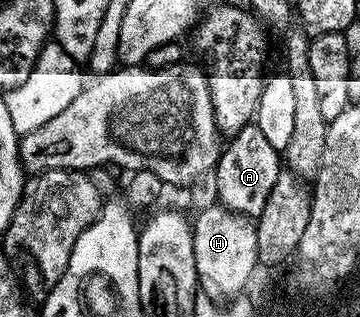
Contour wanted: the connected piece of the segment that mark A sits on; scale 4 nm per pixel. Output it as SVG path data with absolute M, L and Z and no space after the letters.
M253 122L245 124L235 136L229 137L227 144L230 145L221 149L218 163L212 172L214 184L218 187L218 196L222 199L219 200L221 207L242 216L256 218L260 210L264 210L264 202L268 202L272 186L276 186L280 171L280 153L264 139L260 126Z

